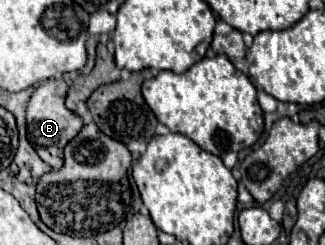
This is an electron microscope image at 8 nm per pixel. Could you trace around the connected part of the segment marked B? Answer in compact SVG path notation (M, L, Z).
M48 79L46 83L42 83L30 97L28 101L28 115L26 115L26 123L28 123L28 141L32 143L32 147L36 149L36 153L56 171L62 167L62 149L64 145L74 139L80 129L82 129L82 119L78 115L74 115L72 111L66 109L64 99L66 99L66 91L68 85L64 79Z

